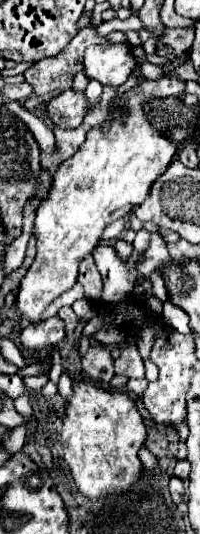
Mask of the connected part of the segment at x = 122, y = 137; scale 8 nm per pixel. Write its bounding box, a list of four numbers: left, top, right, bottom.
[16,78,184,324]

